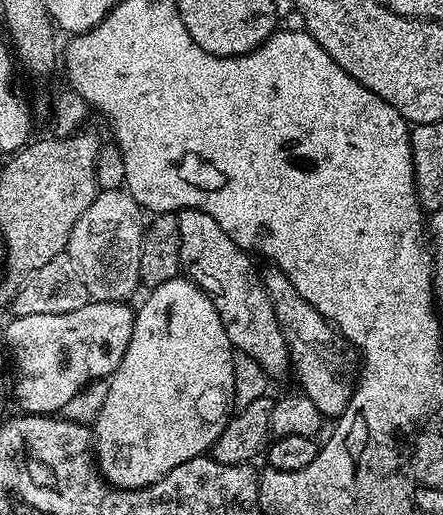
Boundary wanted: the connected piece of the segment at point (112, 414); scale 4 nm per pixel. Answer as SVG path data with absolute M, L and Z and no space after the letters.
M186 277L164 281L164 285L153 288L149 294L150 296L143 301L142 308L137 308L127 352L124 353L123 360L120 361L120 365L108 380L110 384L108 397L100 409L98 418L92 424L94 454L102 478L110 486L122 487L126 491L152 485L156 481L160 481L160 477L164 477L169 471L176 469L176 465L184 465L184 461L195 459L197 455L207 454L220 437L220 433L224 433L226 422L232 417L234 401L234 357L236 352L228 341L228 333L224 333L224 321L220 321L220 313L216 313L216 305L212 305L212 301L203 293L202 289Z

